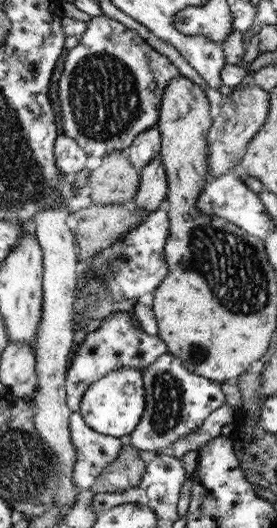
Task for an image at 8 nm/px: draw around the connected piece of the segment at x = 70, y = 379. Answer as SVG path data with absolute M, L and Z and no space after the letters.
M118 311L101 324L99 330L87 333L79 343L79 351L71 357L65 379L66 402L72 412L81 411L82 398L85 397L86 389L95 381L105 377L107 373L120 368L143 371L161 355L169 352L164 340L158 336L150 337L141 328L132 327L130 323L132 319L135 319L133 313Z

